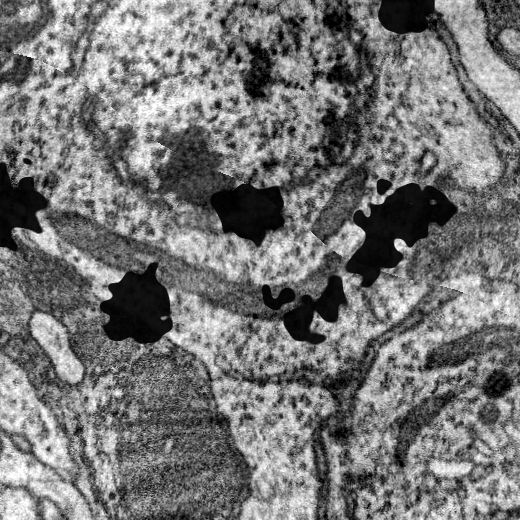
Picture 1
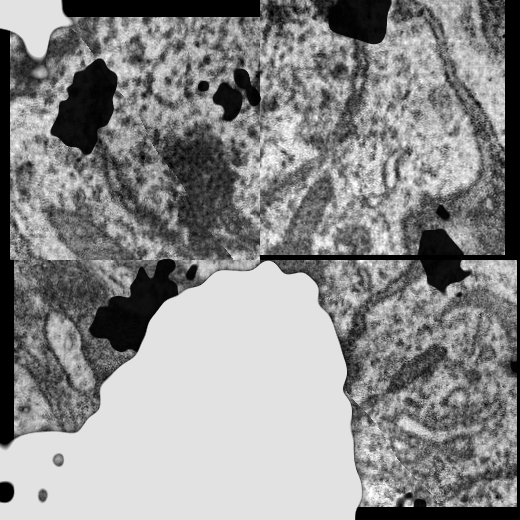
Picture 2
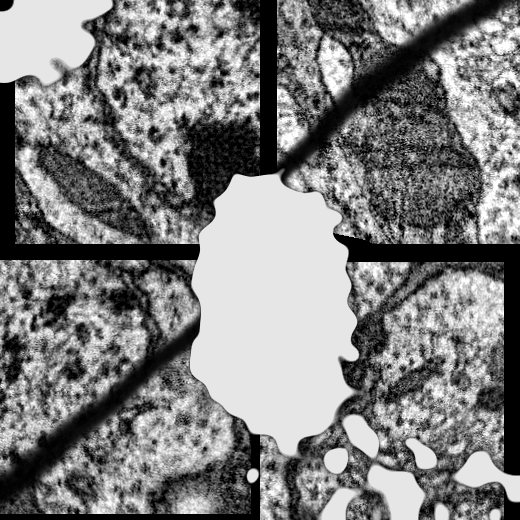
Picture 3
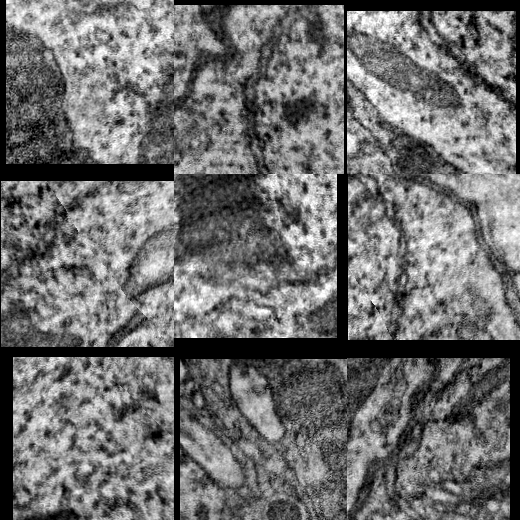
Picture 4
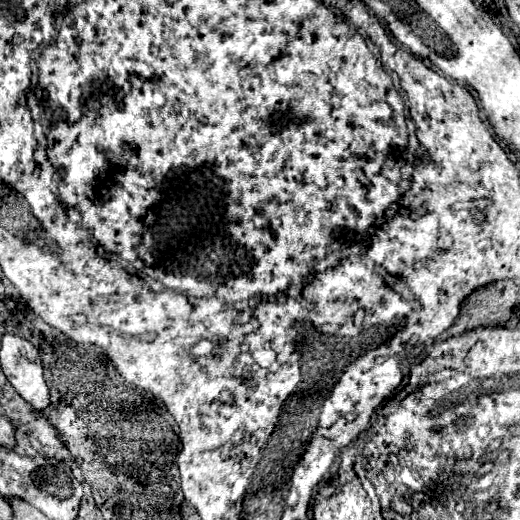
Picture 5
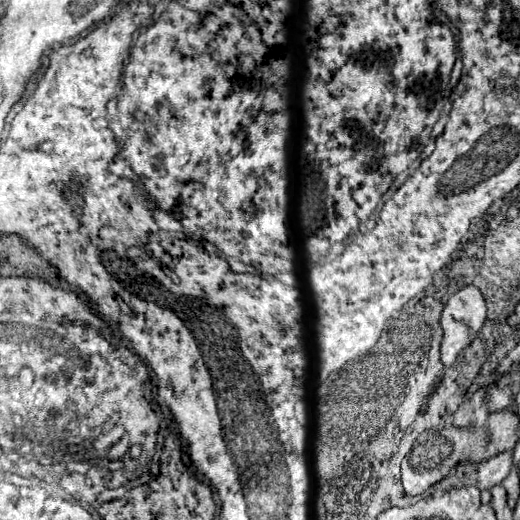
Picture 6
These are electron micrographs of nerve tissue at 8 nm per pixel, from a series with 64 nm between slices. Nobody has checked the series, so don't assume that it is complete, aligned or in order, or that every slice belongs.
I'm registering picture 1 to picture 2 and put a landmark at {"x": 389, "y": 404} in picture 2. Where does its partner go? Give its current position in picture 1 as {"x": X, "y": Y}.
{"x": 406, "y": 438}

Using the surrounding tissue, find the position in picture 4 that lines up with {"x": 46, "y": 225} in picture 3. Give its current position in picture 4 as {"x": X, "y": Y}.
{"x": 384, "y": 122}

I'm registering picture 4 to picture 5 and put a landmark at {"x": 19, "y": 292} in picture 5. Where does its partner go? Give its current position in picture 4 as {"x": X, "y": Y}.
{"x": 411, "y": 136}

